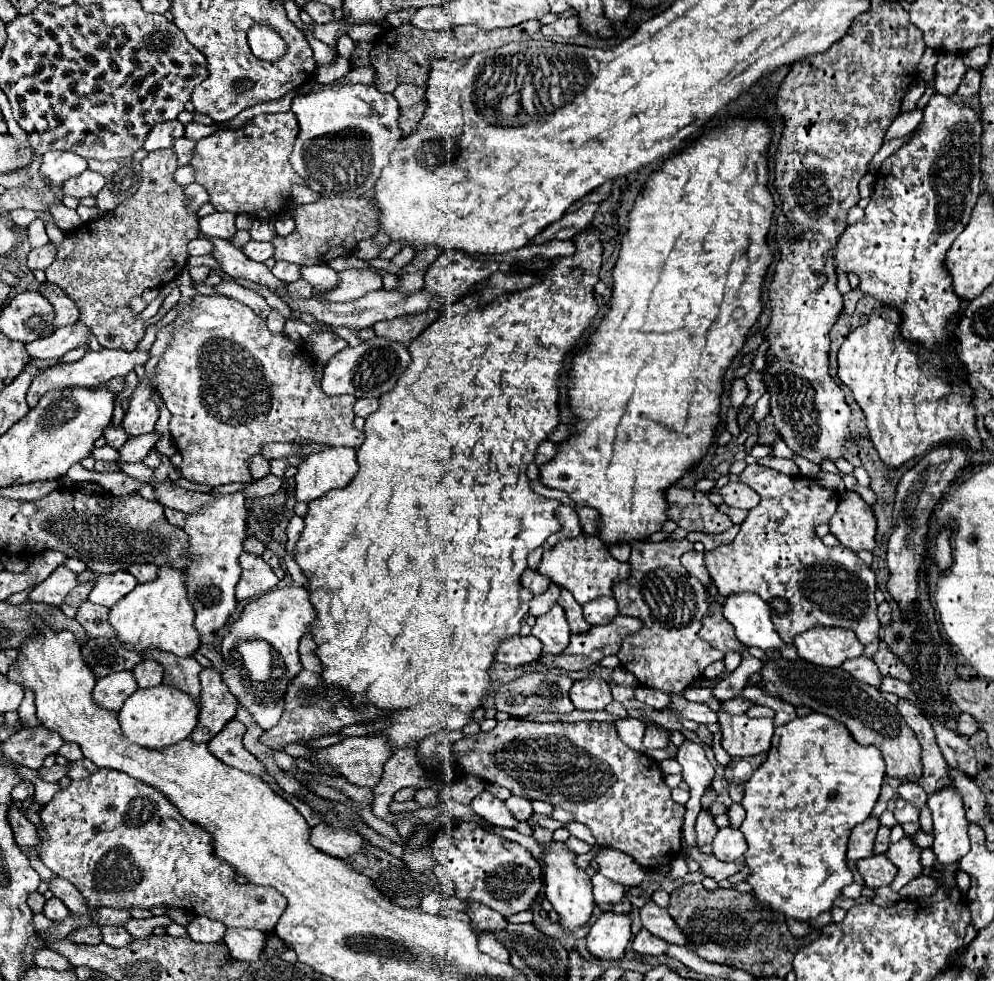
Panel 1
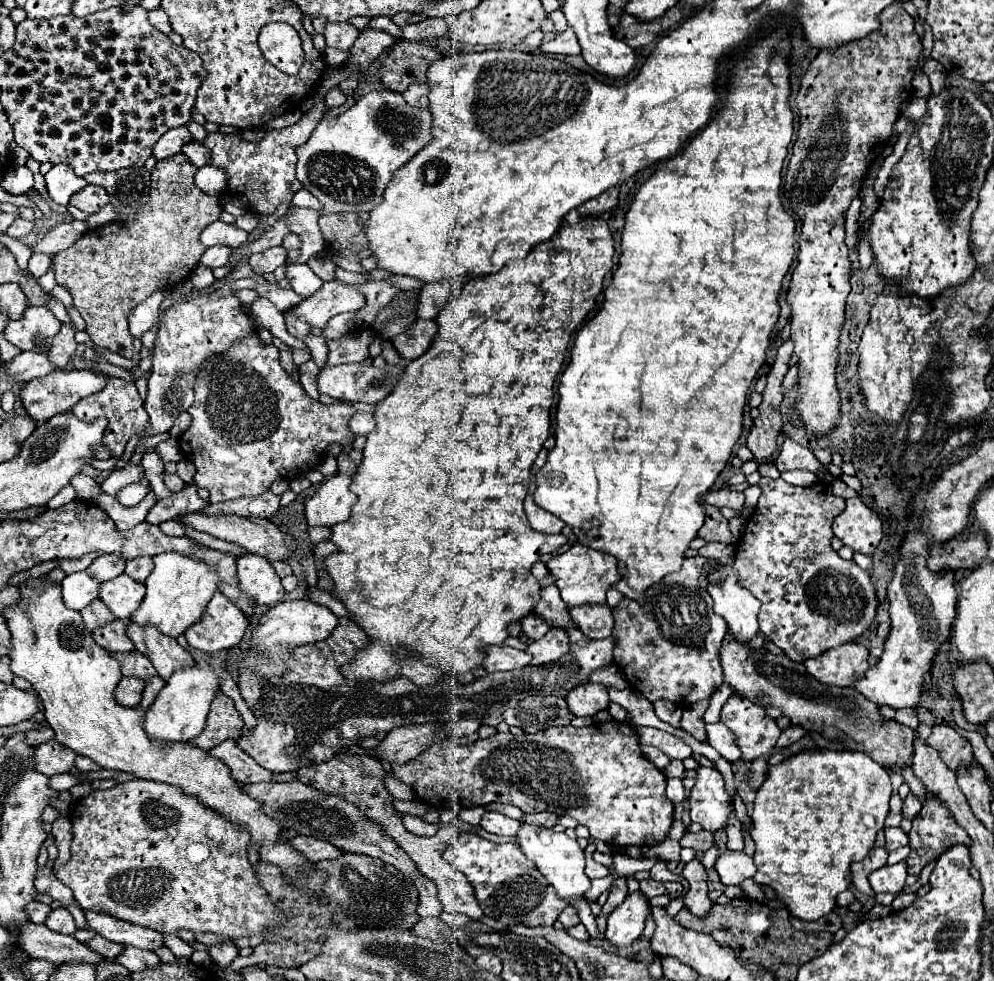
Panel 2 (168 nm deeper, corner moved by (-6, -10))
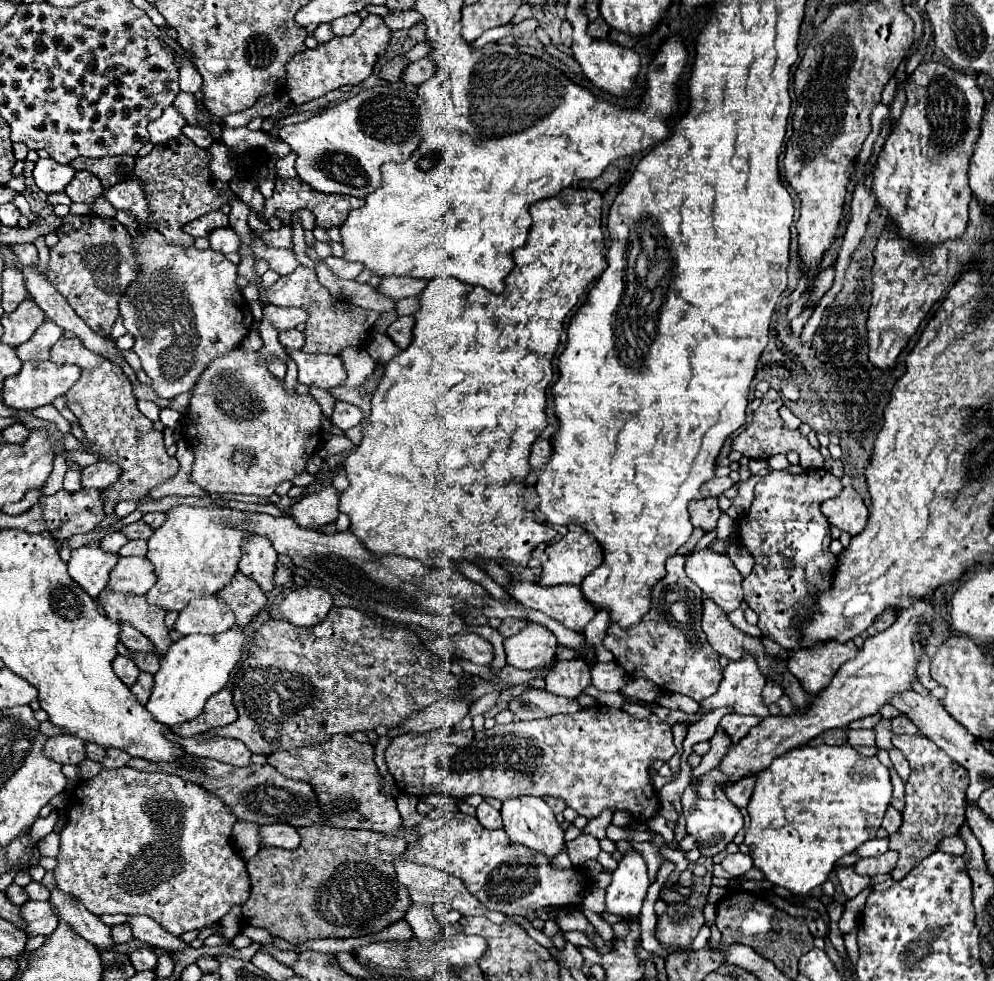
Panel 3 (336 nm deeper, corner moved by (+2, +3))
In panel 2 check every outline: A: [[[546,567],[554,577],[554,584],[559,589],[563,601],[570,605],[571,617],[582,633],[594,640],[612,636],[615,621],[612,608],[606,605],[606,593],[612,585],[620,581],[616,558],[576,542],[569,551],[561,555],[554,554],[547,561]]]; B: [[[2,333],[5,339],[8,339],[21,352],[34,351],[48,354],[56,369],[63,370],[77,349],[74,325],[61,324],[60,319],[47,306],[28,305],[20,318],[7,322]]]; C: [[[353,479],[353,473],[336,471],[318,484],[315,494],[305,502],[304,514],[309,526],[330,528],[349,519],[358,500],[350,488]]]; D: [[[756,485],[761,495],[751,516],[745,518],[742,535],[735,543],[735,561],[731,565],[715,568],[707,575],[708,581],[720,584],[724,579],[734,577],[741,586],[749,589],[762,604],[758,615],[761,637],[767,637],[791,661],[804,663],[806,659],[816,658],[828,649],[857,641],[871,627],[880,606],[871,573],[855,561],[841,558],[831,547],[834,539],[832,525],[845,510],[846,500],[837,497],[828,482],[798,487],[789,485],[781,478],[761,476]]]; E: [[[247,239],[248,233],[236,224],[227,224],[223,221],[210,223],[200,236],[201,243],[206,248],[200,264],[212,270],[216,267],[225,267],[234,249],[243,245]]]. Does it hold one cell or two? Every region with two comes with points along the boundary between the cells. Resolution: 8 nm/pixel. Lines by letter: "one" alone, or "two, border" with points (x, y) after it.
A: two, border (605, 604), (588, 603), (570, 607)
B: two, border (62, 324), (52, 338), (48, 353)
C: one
D: one
E: two, border (206, 248), (214, 245), (226, 245), (233, 250)

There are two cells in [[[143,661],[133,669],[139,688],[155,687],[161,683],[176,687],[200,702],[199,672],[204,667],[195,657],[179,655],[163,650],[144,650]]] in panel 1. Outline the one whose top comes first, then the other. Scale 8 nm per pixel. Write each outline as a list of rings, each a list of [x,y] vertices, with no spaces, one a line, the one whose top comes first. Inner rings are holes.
[[[144,650],[144,659],[150,659],[163,666],[163,680],[169,686],[185,691],[193,697],[194,701],[200,702],[200,680],[199,672],[204,667],[195,660],[195,657],[179,657],[179,655],[163,650]]]
[[[144,659],[133,669],[139,688],[155,687],[163,680],[163,666],[156,661]]]

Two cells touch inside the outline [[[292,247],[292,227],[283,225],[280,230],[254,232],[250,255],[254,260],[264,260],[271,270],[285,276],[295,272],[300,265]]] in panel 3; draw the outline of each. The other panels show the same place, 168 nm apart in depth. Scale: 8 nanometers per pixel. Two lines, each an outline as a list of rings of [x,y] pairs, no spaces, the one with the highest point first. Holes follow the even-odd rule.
[[[283,225],[280,230],[270,229],[265,232],[254,232],[254,237],[260,238],[264,244],[275,249],[291,249],[293,247],[290,225]]]
[[[257,237],[250,245],[250,255],[254,260],[267,262],[269,268],[280,276],[292,274],[300,265],[292,249],[272,248]]]

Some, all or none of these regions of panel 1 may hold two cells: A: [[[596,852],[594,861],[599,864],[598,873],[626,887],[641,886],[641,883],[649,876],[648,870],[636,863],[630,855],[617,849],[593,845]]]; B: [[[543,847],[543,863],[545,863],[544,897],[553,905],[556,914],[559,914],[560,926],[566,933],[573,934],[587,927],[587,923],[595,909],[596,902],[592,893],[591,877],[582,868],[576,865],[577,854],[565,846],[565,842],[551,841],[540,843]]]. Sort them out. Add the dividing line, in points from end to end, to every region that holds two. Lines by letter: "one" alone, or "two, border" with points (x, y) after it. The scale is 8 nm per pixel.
A: one
B: one

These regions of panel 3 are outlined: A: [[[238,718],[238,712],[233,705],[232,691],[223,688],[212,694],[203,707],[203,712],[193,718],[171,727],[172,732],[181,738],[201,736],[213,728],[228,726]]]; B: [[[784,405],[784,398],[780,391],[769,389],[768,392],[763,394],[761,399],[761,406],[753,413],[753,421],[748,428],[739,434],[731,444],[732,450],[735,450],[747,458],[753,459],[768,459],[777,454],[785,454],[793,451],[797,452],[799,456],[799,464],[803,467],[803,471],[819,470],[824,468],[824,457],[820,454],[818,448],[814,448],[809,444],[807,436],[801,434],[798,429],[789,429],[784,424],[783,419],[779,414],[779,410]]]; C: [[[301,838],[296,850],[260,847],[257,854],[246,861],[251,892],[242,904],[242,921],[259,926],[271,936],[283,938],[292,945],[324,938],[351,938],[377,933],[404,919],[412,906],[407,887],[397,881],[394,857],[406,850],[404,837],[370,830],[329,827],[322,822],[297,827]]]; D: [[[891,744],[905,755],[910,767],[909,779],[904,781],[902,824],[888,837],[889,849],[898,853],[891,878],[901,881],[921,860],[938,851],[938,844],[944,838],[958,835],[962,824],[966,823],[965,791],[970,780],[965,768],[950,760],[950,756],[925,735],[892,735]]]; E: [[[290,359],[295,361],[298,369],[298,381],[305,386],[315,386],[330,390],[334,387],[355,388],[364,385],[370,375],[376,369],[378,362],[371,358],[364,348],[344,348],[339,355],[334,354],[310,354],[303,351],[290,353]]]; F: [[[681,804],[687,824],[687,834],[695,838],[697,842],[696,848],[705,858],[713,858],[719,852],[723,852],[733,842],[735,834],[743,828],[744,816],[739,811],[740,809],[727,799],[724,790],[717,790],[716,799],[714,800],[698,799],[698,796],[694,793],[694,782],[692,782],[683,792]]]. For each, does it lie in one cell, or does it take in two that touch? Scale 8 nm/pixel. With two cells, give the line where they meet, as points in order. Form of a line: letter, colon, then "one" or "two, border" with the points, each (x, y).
A: one
B: one
C: one
D: one
E: two, border (339, 355), (346, 372), (346, 377), (339, 386)
F: one

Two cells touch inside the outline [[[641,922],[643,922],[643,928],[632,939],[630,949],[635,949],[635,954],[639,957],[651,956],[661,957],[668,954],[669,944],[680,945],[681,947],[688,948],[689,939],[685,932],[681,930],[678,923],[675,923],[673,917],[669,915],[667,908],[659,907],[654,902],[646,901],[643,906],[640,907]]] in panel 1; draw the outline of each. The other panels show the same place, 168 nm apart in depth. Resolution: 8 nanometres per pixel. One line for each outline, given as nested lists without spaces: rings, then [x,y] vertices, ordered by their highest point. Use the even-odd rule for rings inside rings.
[[[646,901],[640,907],[641,922],[643,928],[655,937],[667,941],[668,944],[680,945],[688,948],[689,939],[681,930],[678,923],[669,915],[667,908],[659,907],[654,902]]]
[[[641,928],[634,939],[632,939],[630,949],[631,951],[635,949],[637,953],[641,953],[635,954],[641,958],[644,956],[661,957],[661,955],[665,956],[668,954],[669,944],[667,941],[655,937],[645,928]]]

